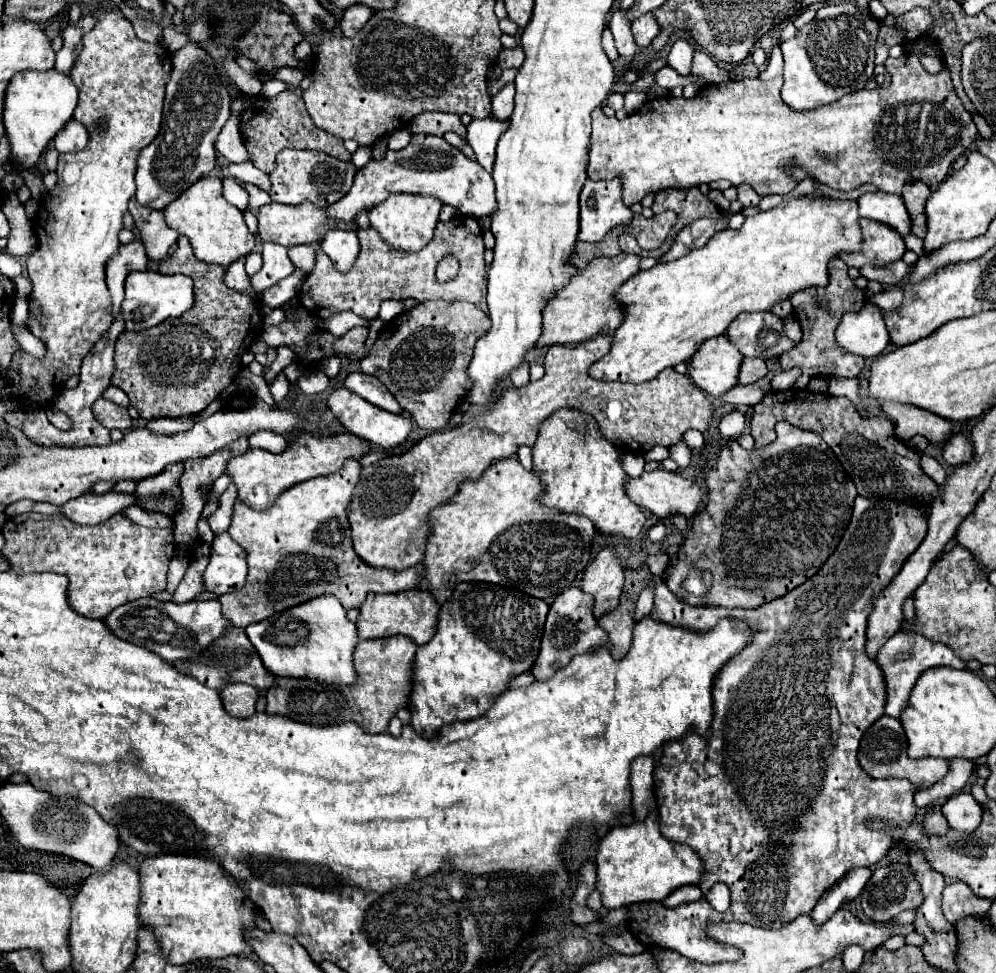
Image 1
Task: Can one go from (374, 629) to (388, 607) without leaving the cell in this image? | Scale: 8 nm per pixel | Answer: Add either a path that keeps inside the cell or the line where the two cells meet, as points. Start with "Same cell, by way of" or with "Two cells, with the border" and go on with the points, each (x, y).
Same cell, by way of (386, 620)

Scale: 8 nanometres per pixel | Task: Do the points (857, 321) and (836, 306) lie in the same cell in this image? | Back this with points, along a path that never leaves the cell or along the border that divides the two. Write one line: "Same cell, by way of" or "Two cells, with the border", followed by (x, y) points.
Two cells, with the border (867, 361), (863, 356), (858, 356), (844, 350), (838, 344), (835, 333), (844, 314), (859, 312), (868, 302)

